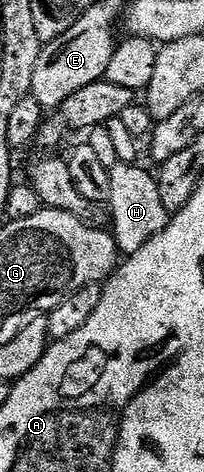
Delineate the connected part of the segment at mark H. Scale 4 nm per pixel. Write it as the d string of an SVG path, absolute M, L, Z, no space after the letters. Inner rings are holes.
M118 162L109 170L110 197L107 206L110 208L110 231L116 236L117 248L125 256L134 254L146 241L150 241L162 229L167 227L170 213L162 205L162 193L158 193L156 175L143 171L135 162Z

